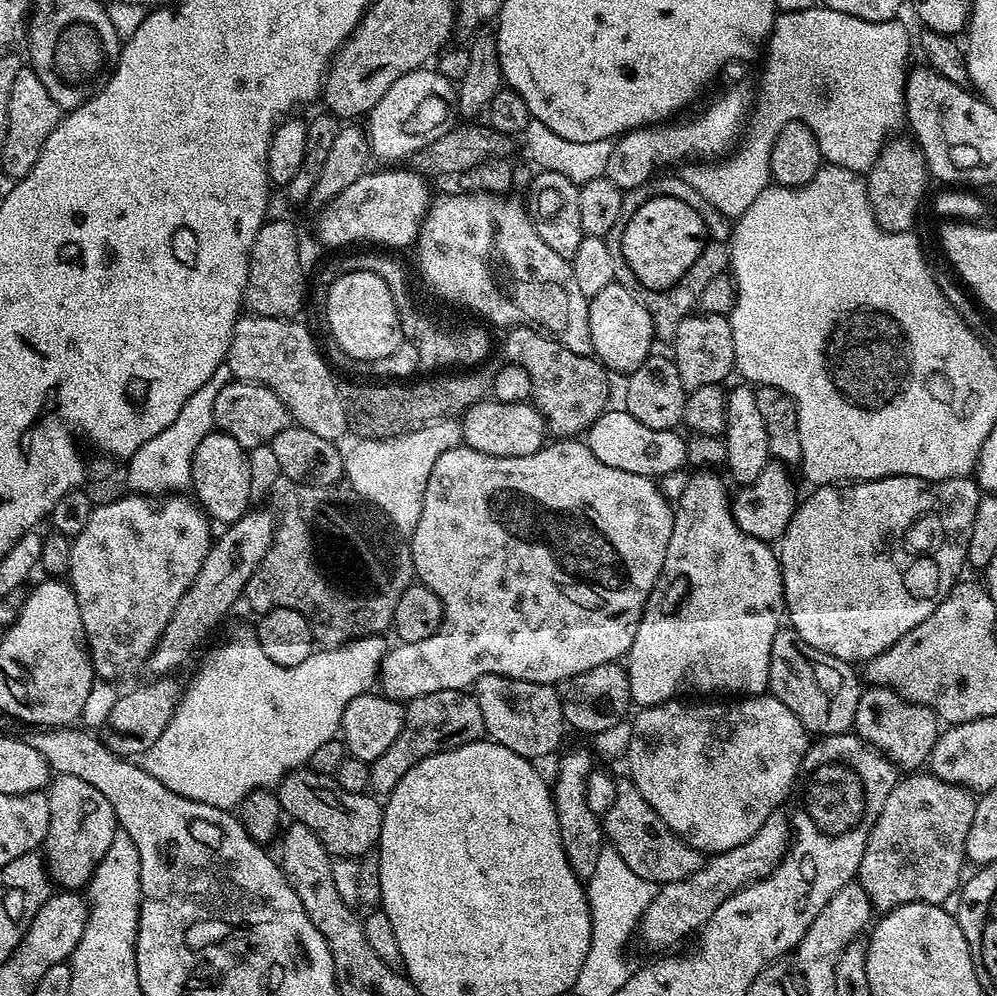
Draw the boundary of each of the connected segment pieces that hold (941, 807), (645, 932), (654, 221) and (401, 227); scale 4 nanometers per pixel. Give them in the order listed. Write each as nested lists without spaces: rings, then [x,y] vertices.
[[[912,772],[905,776],[908,777],[901,777],[887,795],[882,814],[867,839],[857,872],[857,881],[866,890],[873,909],[882,914],[906,904],[943,905],[944,900],[959,891],[961,870],[966,866],[966,836],[976,809],[975,795],[957,784],[940,780],[930,772]]]
[[[784,810],[772,812],[770,818],[766,818],[766,822],[758,826],[758,834],[742,842],[742,846],[734,846],[725,852],[709,855],[703,866],[694,874],[690,874],[690,878],[659,885],[656,897],[640,919],[639,939],[644,939],[652,948],[668,950],[671,949],[668,948],[671,944],[678,943],[683,936],[691,937],[699,933],[704,923],[714,914],[714,910],[718,910],[718,906],[726,902],[726,898],[730,898],[748,884],[769,876],[784,861],[790,845],[792,821],[789,813]]]
[[[652,196],[645,204],[640,204],[627,217],[620,236],[618,252],[628,263],[630,271],[636,275],[636,280],[644,288],[650,288],[653,293],[674,286],[689,270],[700,254],[706,249],[704,232],[706,225],[702,218],[693,210],[686,199],[679,200],[676,196]]]
[[[404,166],[389,168],[392,168],[389,172],[365,172],[362,178],[358,178],[358,182],[350,182],[350,186],[342,190],[342,194],[319,209],[316,236],[326,247],[344,250],[349,246],[368,245],[396,250],[392,248],[411,249],[415,245],[424,216],[428,213],[429,181],[421,173],[407,167],[404,169]]]

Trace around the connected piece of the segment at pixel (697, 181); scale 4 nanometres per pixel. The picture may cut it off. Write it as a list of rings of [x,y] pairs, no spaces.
[[[823,6],[817,8],[796,8],[793,12],[781,11],[777,15],[776,20],[772,23],[772,32],[768,35],[766,41],[766,53],[768,57],[764,60],[764,73],[760,76],[760,93],[755,93],[754,107],[751,109],[750,115],[746,121],[746,127],[738,141],[738,143],[723,157],[721,164],[716,164],[711,168],[711,163],[708,162],[688,162],[683,165],[680,176],[696,191],[695,195],[701,200],[710,202],[710,206],[714,206],[714,210],[722,210],[725,218],[739,218],[743,212],[750,210],[750,206],[754,202],[754,198],[758,198],[758,194],[769,183],[770,173],[768,170],[768,159],[770,158],[770,150],[772,143],[776,141],[778,130],[782,130],[782,126],[788,120],[797,118],[804,121],[810,126],[810,130],[814,134],[814,138],[820,147],[820,155],[829,164],[837,164],[851,172],[861,174],[867,173],[871,168],[872,163],[880,157],[881,150],[888,143],[892,132],[905,119],[906,113],[904,110],[904,81],[906,73],[909,71],[910,63],[908,64],[908,28],[904,24],[899,24],[899,19],[893,18],[883,20],[882,22],[870,22],[862,18],[854,18],[850,14],[842,14],[838,10],[830,10]]]

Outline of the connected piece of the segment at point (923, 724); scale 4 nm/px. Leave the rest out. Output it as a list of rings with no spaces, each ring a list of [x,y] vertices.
[[[868,686],[861,691],[852,726],[855,735],[888,757],[900,770],[923,769],[929,763],[934,742],[942,731],[942,724],[936,713],[926,706],[904,699],[893,688],[879,686]]]

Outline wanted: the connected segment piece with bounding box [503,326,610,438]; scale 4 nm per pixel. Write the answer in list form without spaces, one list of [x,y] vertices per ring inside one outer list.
[[[513,326],[503,333],[504,357],[509,364],[517,364],[530,374],[531,403],[544,415],[548,431],[556,438],[576,438],[609,407],[609,373],[592,356],[574,354],[558,341],[532,326]]]

